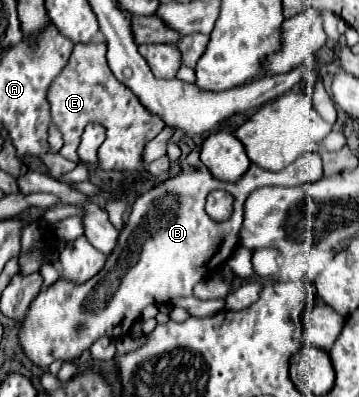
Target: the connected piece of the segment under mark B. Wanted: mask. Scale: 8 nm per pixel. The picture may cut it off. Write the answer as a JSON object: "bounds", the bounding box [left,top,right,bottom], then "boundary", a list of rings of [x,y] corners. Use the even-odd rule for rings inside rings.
{"bounds":[18,153,322,369],"boundary":[[[318,153],[300,155],[280,173],[250,165],[244,177],[236,183],[216,181],[206,167],[184,167],[180,175],[156,185],[134,201],[128,223],[118,237],[116,249],[106,259],[104,271],[82,285],[72,285],[58,279],[54,285],[40,291],[40,295],[32,301],[18,333],[18,343],[24,355],[36,367],[48,369],[48,365],[54,361],[78,359],[82,351],[86,351],[98,337],[106,335],[118,339],[128,335],[146,305],[162,305],[172,297],[192,295],[194,285],[206,273],[210,257],[218,251],[218,245],[224,239],[228,249],[234,249],[238,231],[242,227],[244,201],[254,189],[300,187],[318,181],[320,175],[322,159]],[[214,189],[224,189],[234,197],[234,211],[228,221],[214,221],[204,209],[204,199]],[[136,233],[142,233],[140,243],[136,243]]]}

